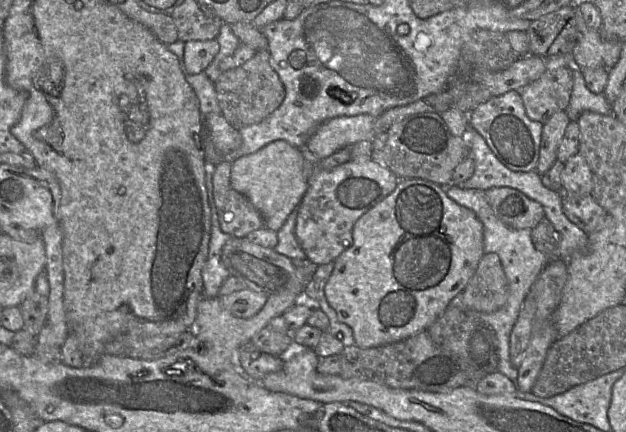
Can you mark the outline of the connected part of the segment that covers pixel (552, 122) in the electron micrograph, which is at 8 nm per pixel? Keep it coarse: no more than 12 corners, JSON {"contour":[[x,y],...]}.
{"contour":[[566,110],[543,124],[536,168],[545,174],[558,159],[557,149],[570,118]]}

